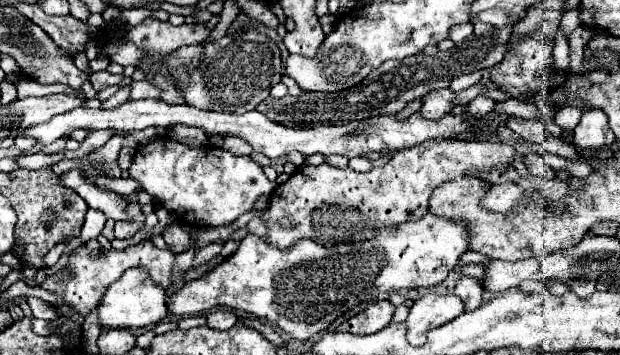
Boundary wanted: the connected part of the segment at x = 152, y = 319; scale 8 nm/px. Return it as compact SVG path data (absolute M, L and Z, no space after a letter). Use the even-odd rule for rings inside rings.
M134 267L134 269L128 269L126 275L122 275L122 279L112 283L112 287L108 287L106 295L96 307L98 323L104 329L132 329L132 331L148 325L156 325L168 315L168 309L164 307L164 303L166 303L164 289L156 287L148 279L148 273L142 267Z

